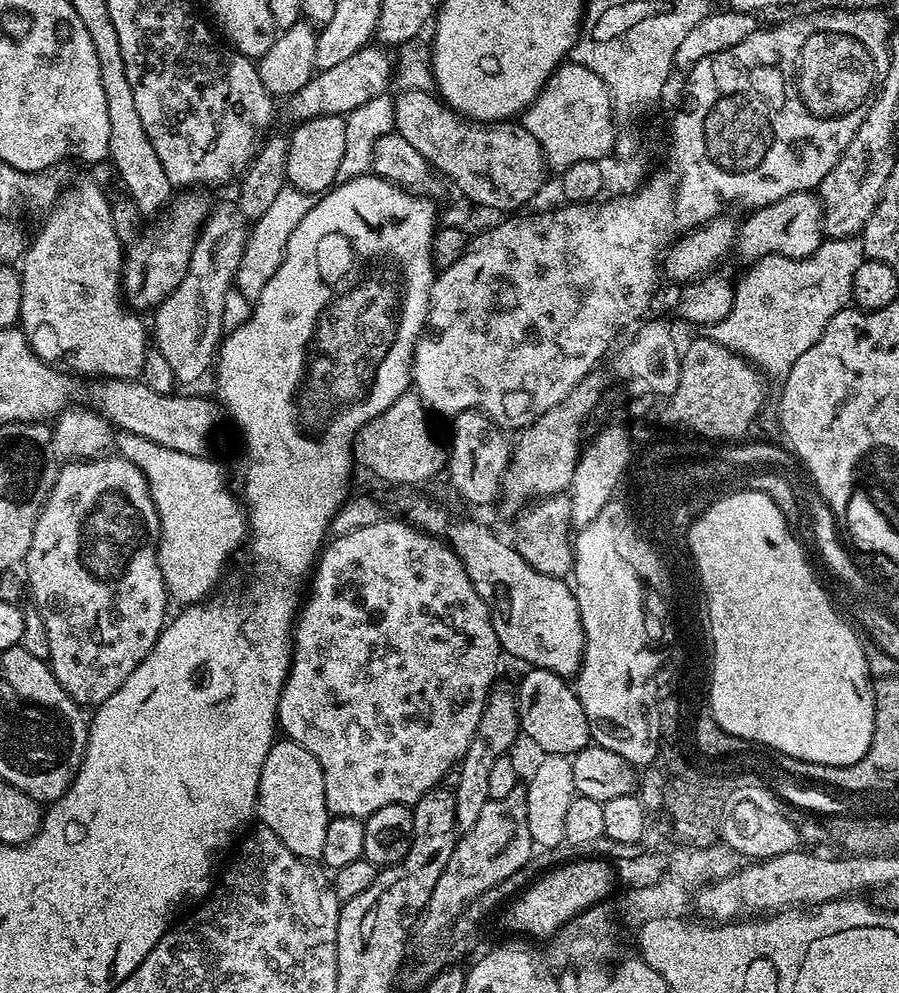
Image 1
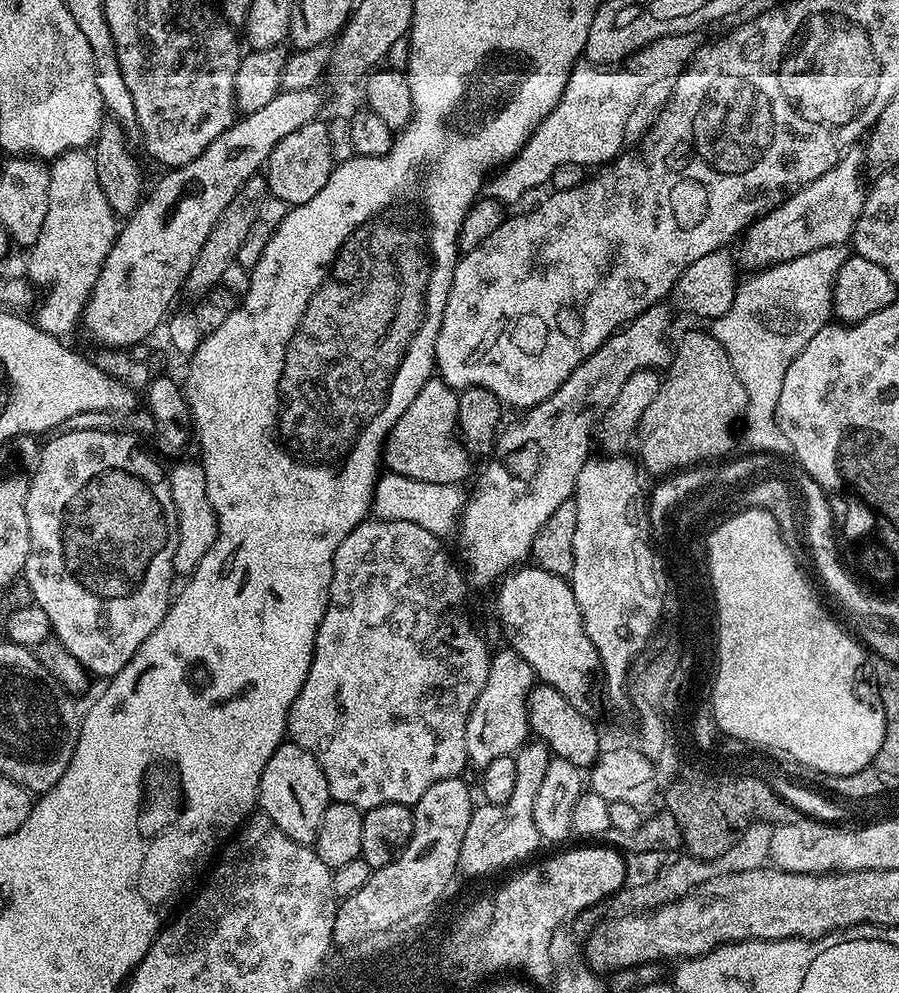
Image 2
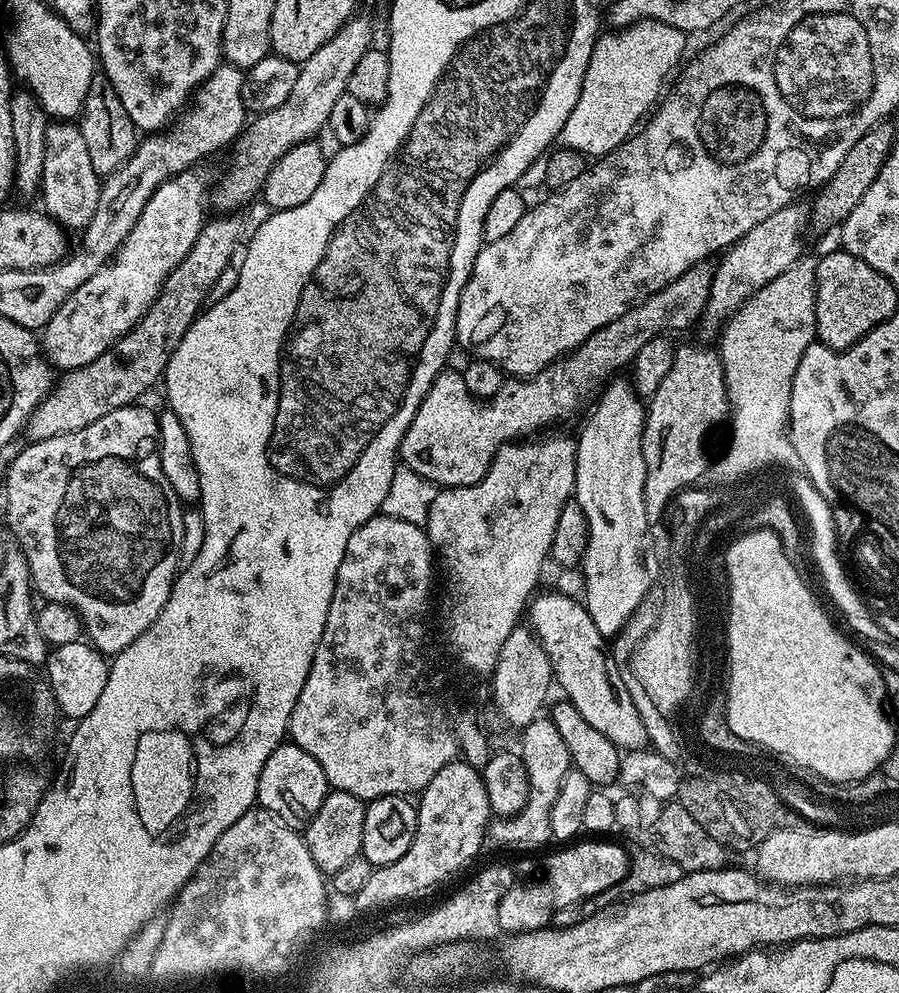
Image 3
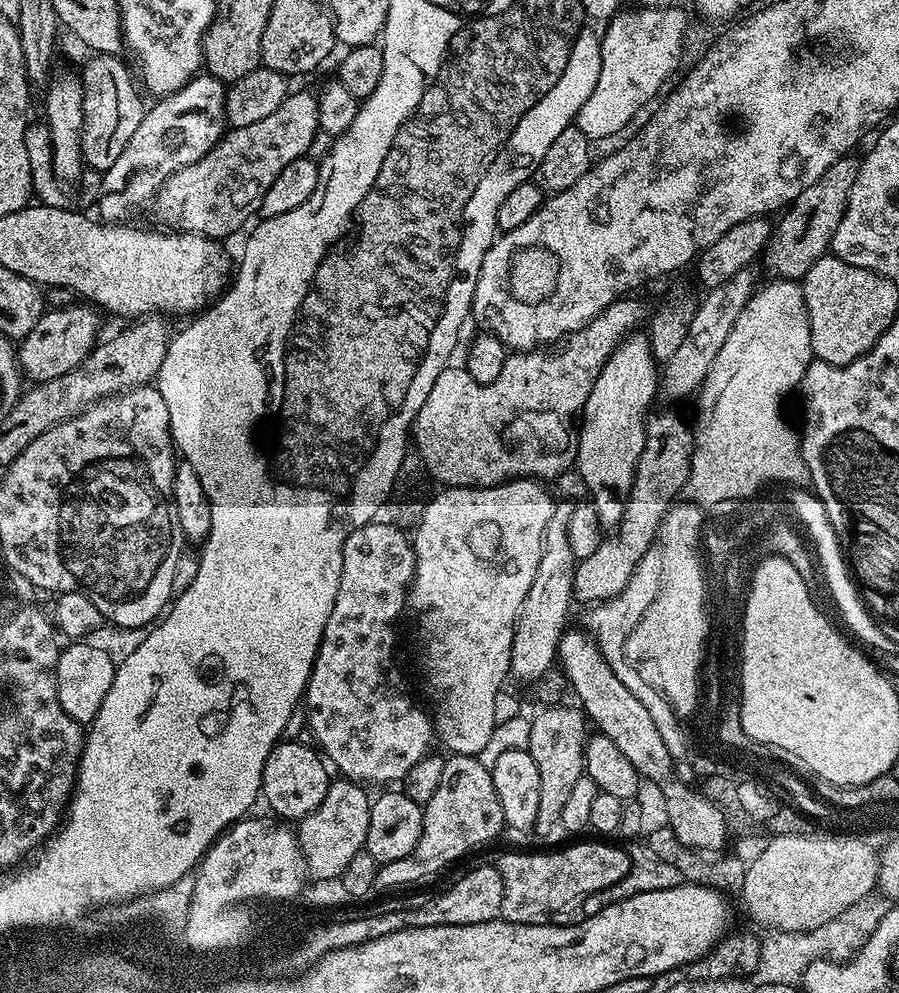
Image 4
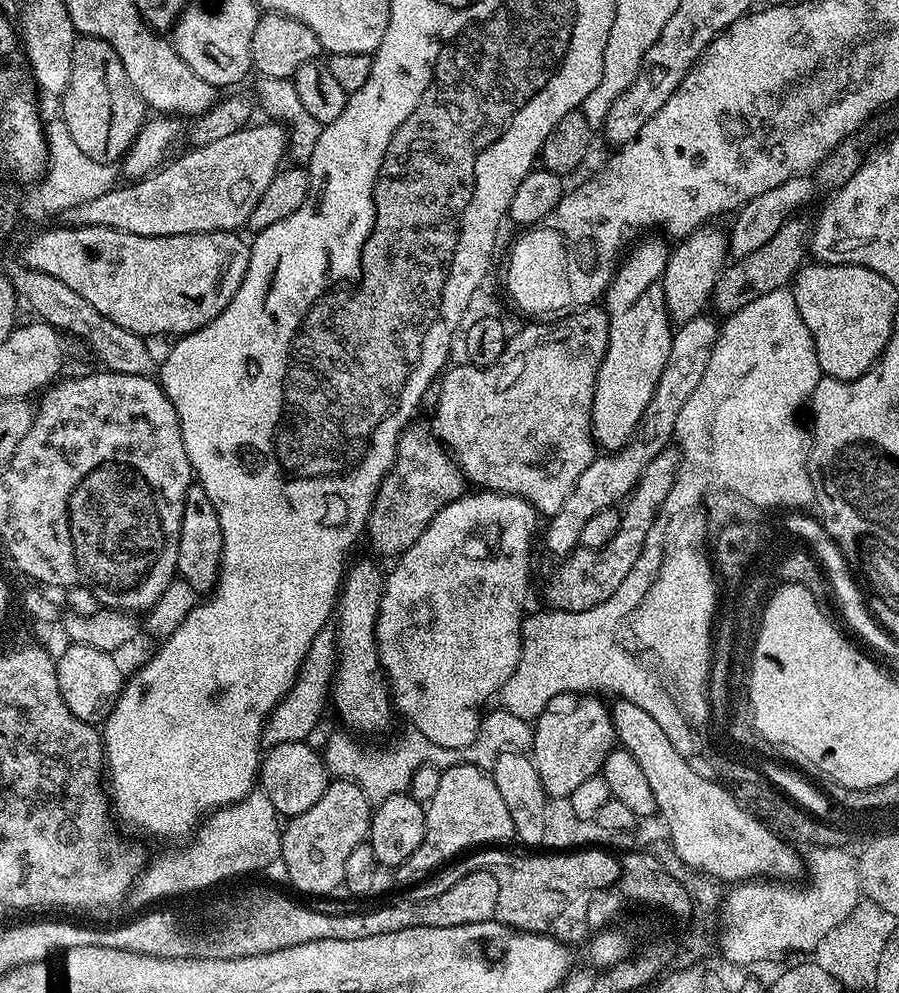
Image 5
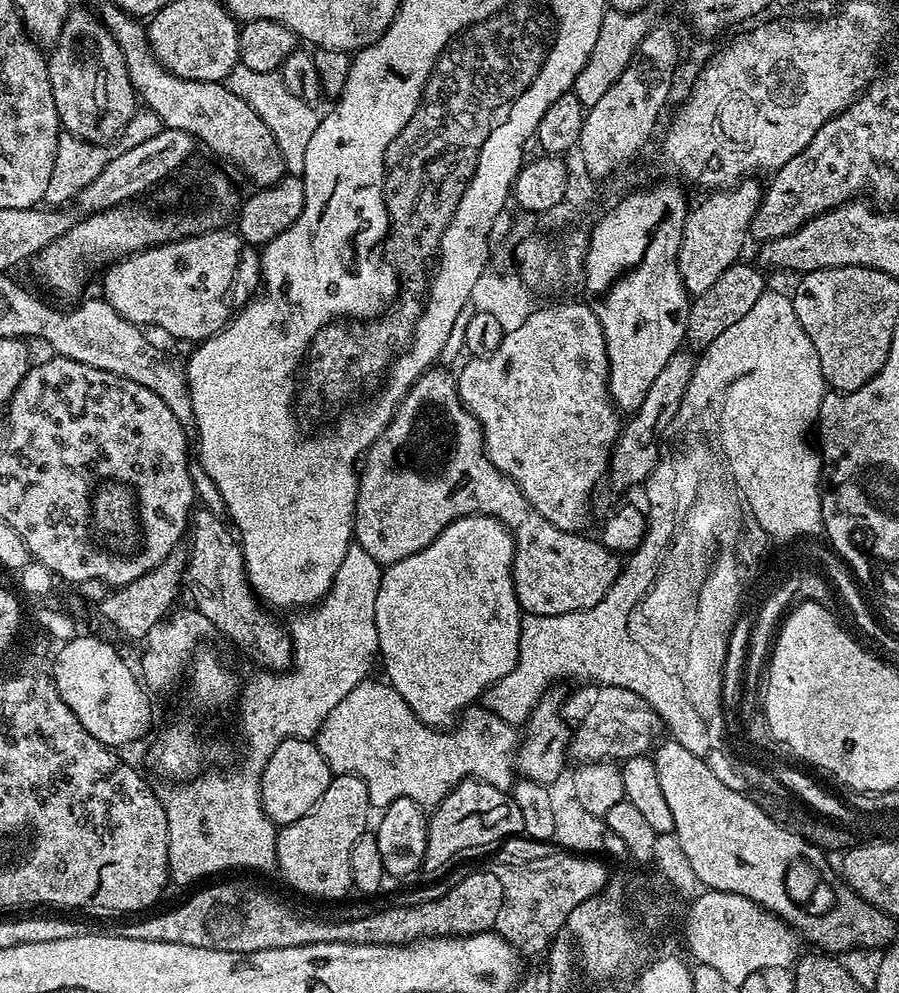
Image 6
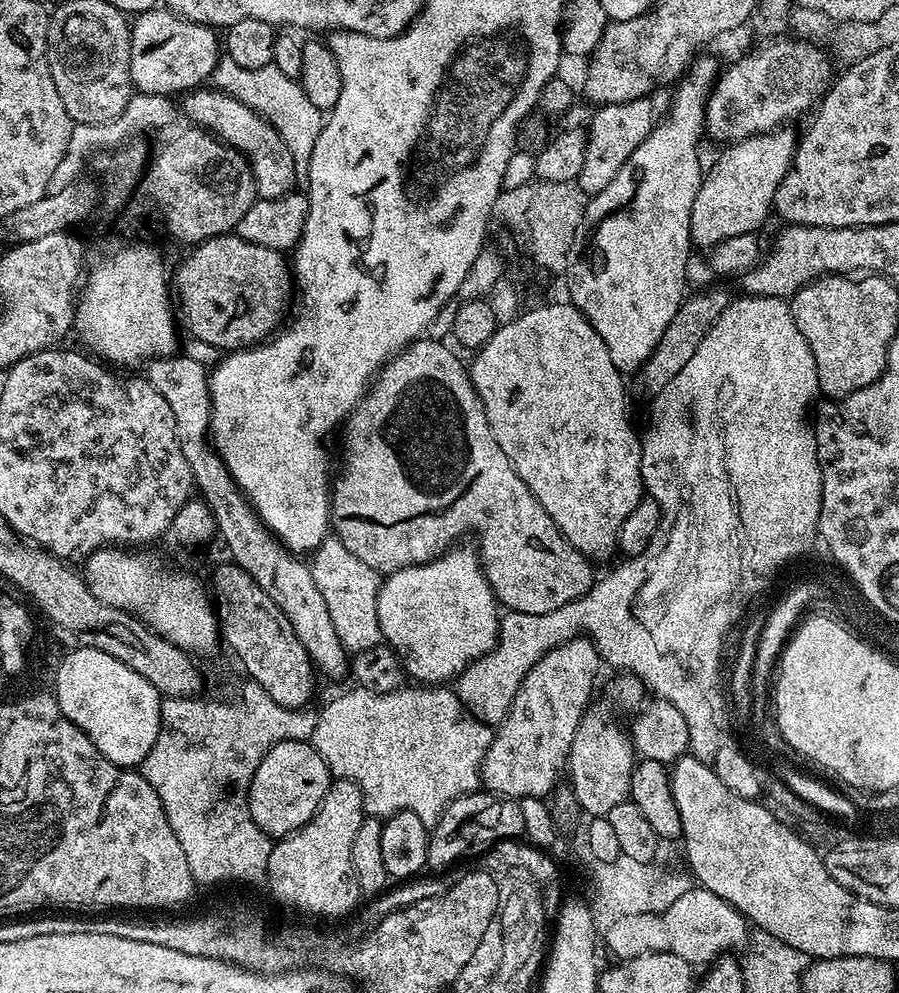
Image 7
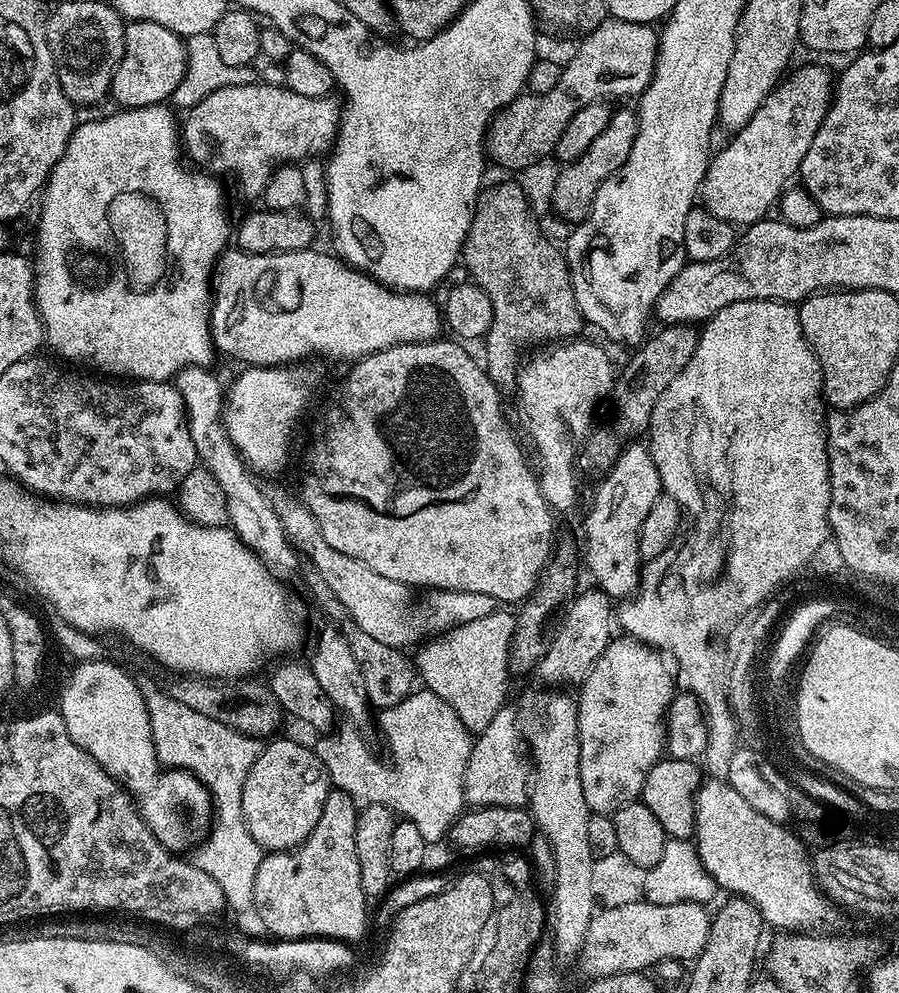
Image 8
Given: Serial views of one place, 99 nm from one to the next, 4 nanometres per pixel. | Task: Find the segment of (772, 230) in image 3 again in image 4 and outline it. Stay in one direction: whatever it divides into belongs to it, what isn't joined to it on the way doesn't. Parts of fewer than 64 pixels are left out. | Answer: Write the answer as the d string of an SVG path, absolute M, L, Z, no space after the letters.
M751 267L738 270L728 283L717 288L707 289L704 301L696 304L696 313L690 322L690 330L686 330L686 339L682 346L670 358L662 368L662 375L658 380L658 392L661 397L668 400L684 400L695 397L708 377L710 366L714 366L714 358L718 358L718 350L722 350L730 330L734 330L734 322L738 322L738 314L746 306L754 289L757 287L756 280L752 277Z

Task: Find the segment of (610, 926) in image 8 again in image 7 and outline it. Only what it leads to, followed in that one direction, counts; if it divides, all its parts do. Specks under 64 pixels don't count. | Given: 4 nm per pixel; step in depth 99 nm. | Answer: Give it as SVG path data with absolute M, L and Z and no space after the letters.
M693 886L664 912L632 914L619 918L611 928L603 933L602 940L621 961L634 959L648 952L669 952L684 958L693 966L711 965L712 961L735 953L735 948L743 949L749 943L750 925L742 913L730 906L718 894Z

